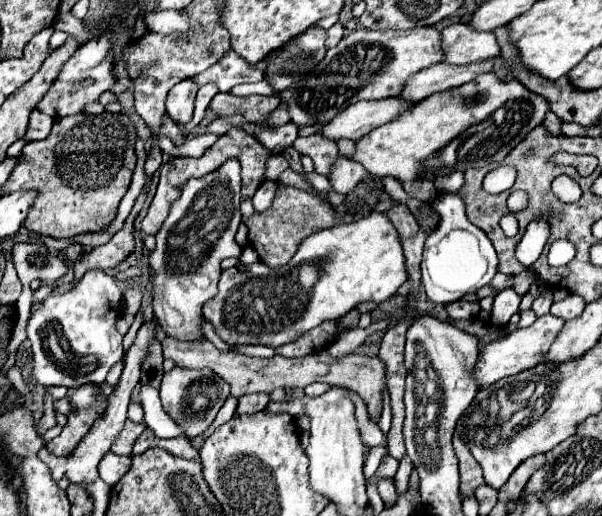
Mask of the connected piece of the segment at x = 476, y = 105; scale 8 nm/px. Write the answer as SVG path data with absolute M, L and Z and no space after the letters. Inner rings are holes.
M485 73L461 87L433 93L413 105L413 109L403 111L391 123L375 127L355 143L351 159L359 161L373 177L393 177L397 181L431 177L433 181L437 175L501 163L531 129L541 125L547 111L549 103L545 103L541 95L525 89L519 81L501 81L493 73ZM453 139L461 141L457 163L453 167L425 169L429 159L433 159Z

